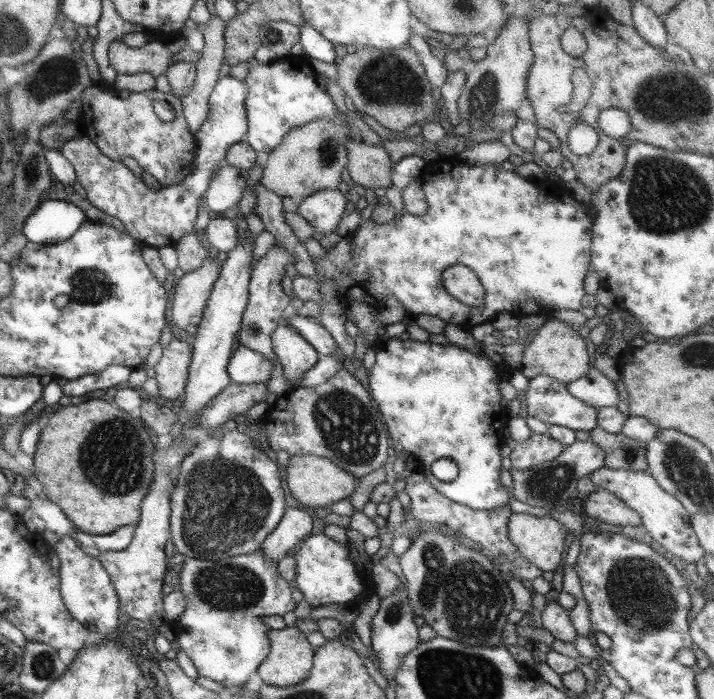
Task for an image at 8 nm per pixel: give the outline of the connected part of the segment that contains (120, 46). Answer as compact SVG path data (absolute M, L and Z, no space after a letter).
M180 35L172 42L160 42L152 37L141 48L130 47L122 41L114 41L108 49L110 66L120 74L150 73L154 79L166 74L172 65L172 57L185 50L187 41Z

